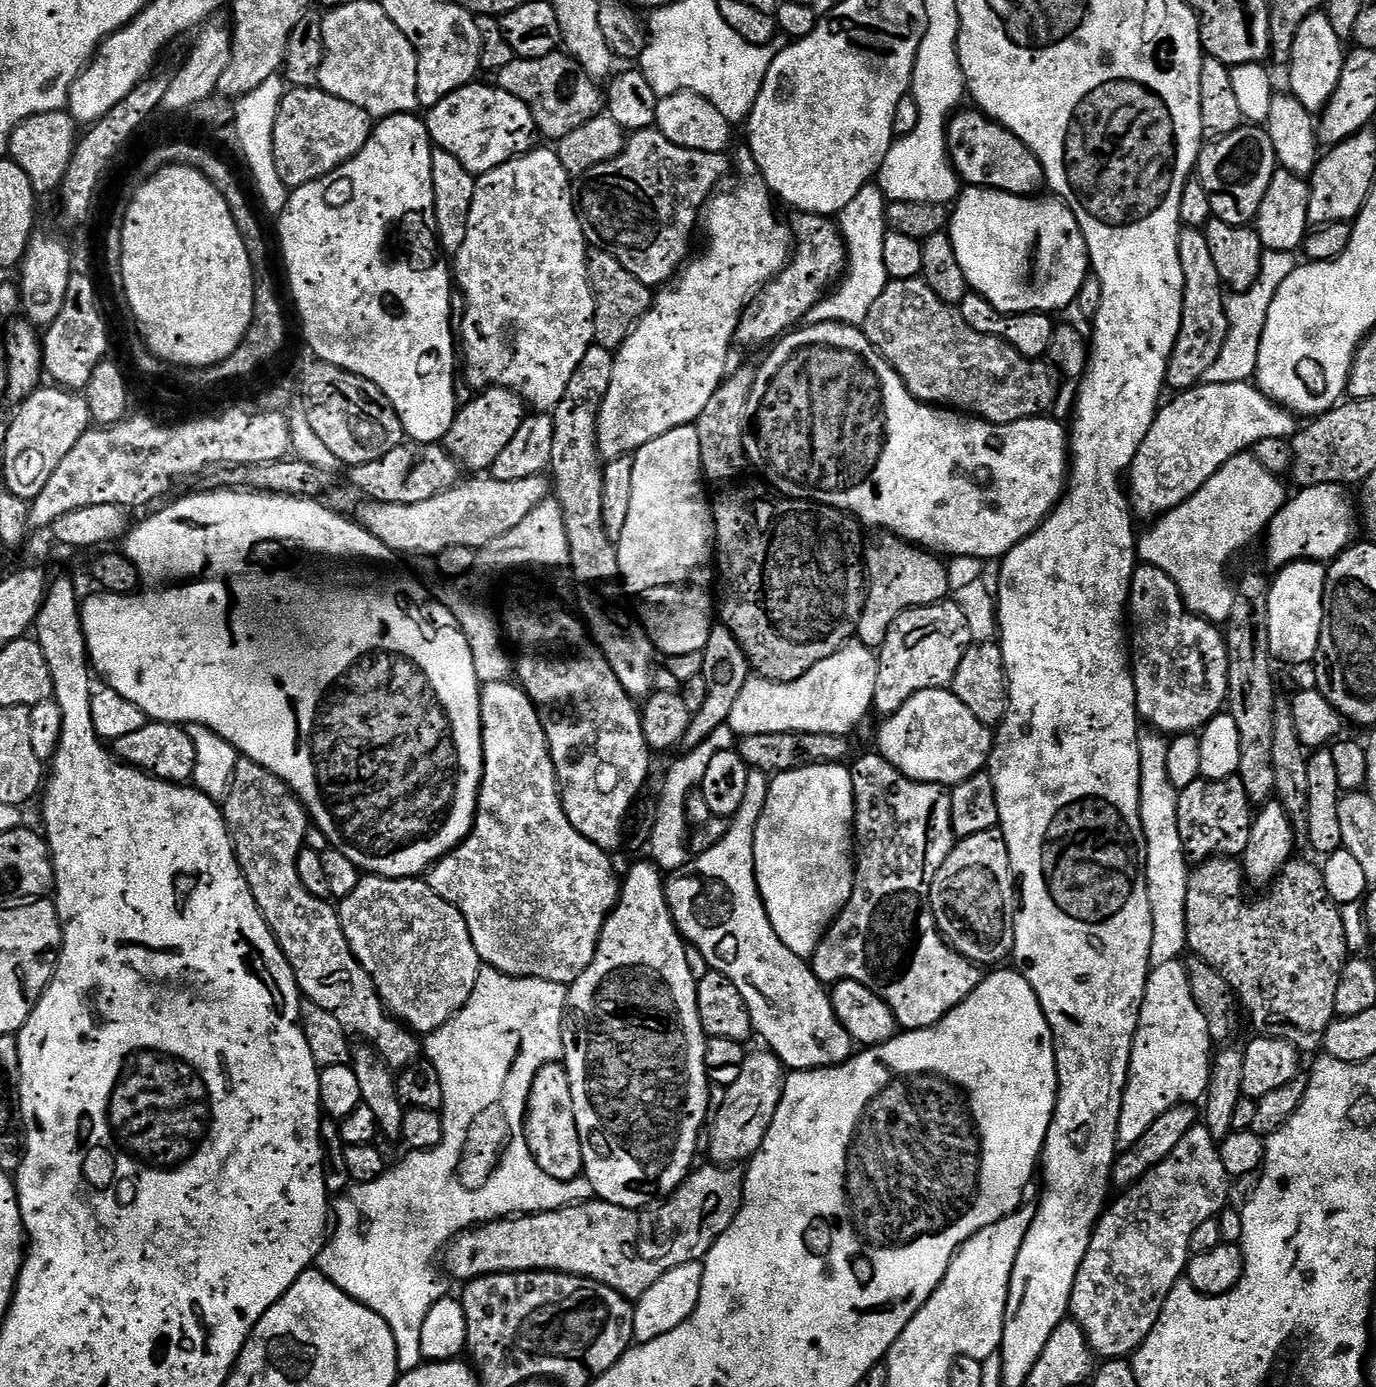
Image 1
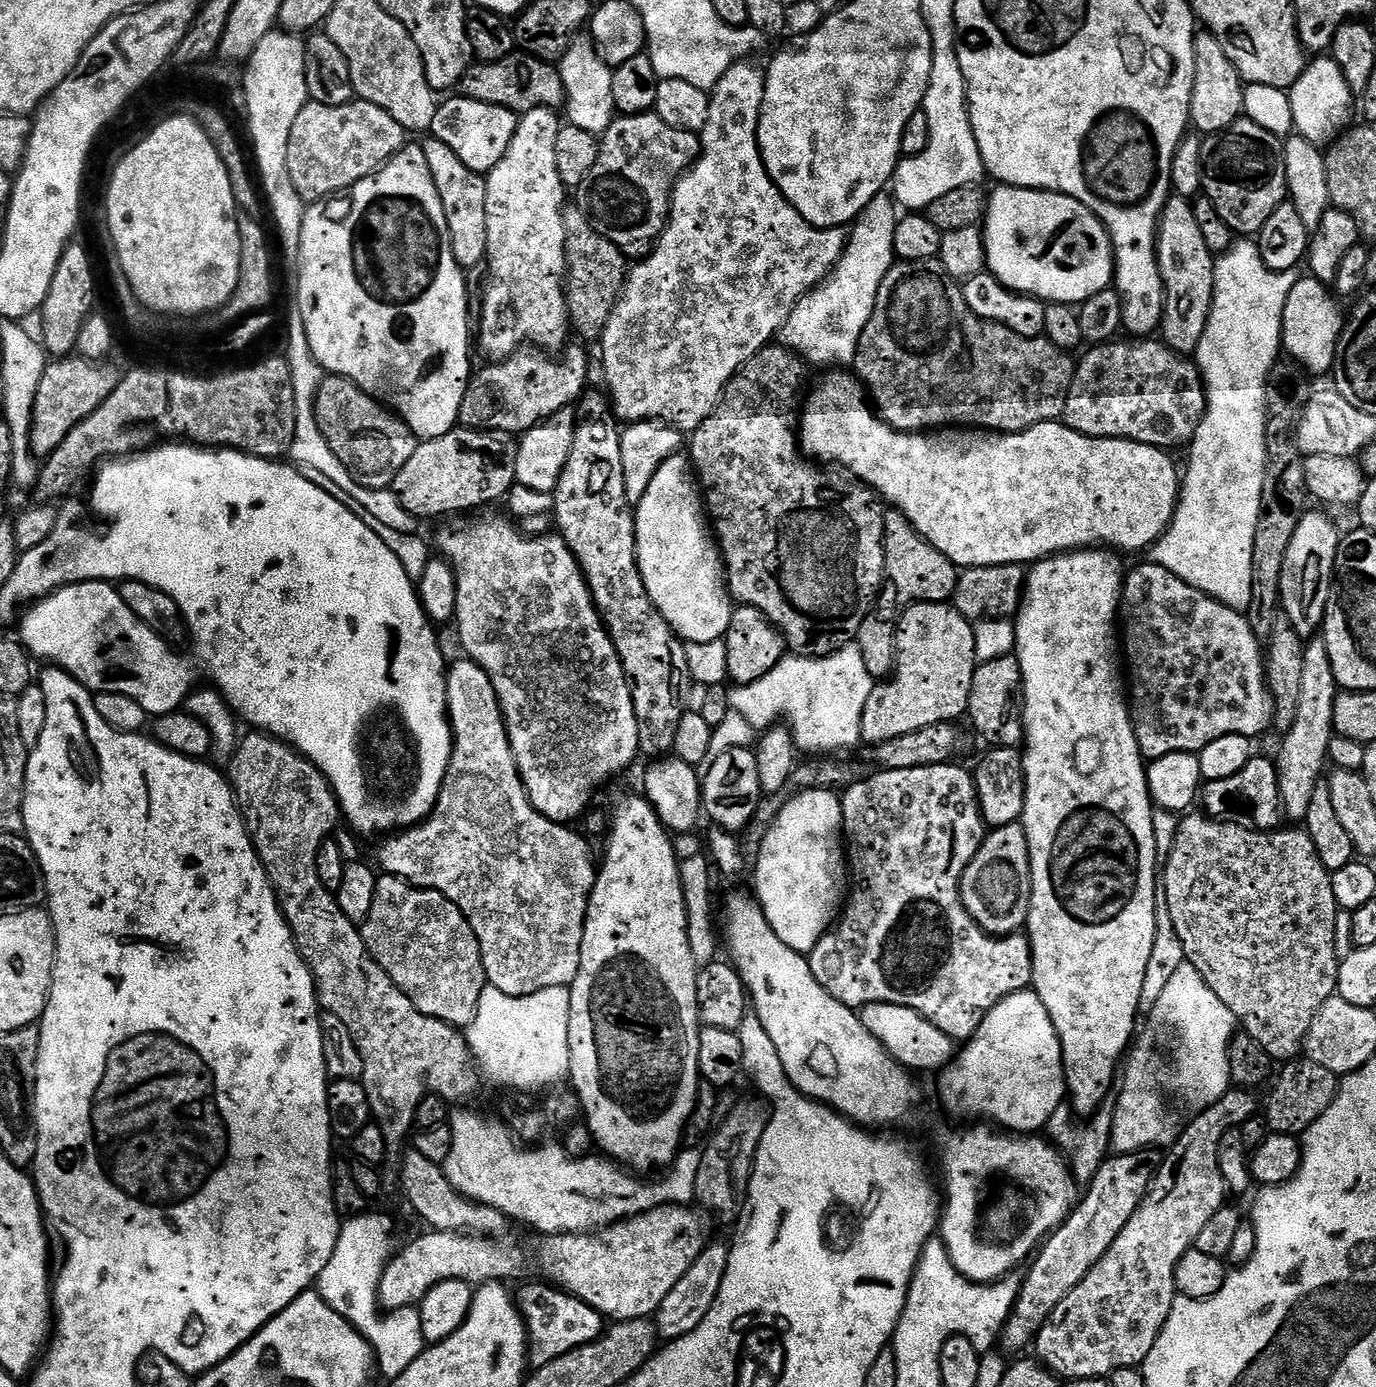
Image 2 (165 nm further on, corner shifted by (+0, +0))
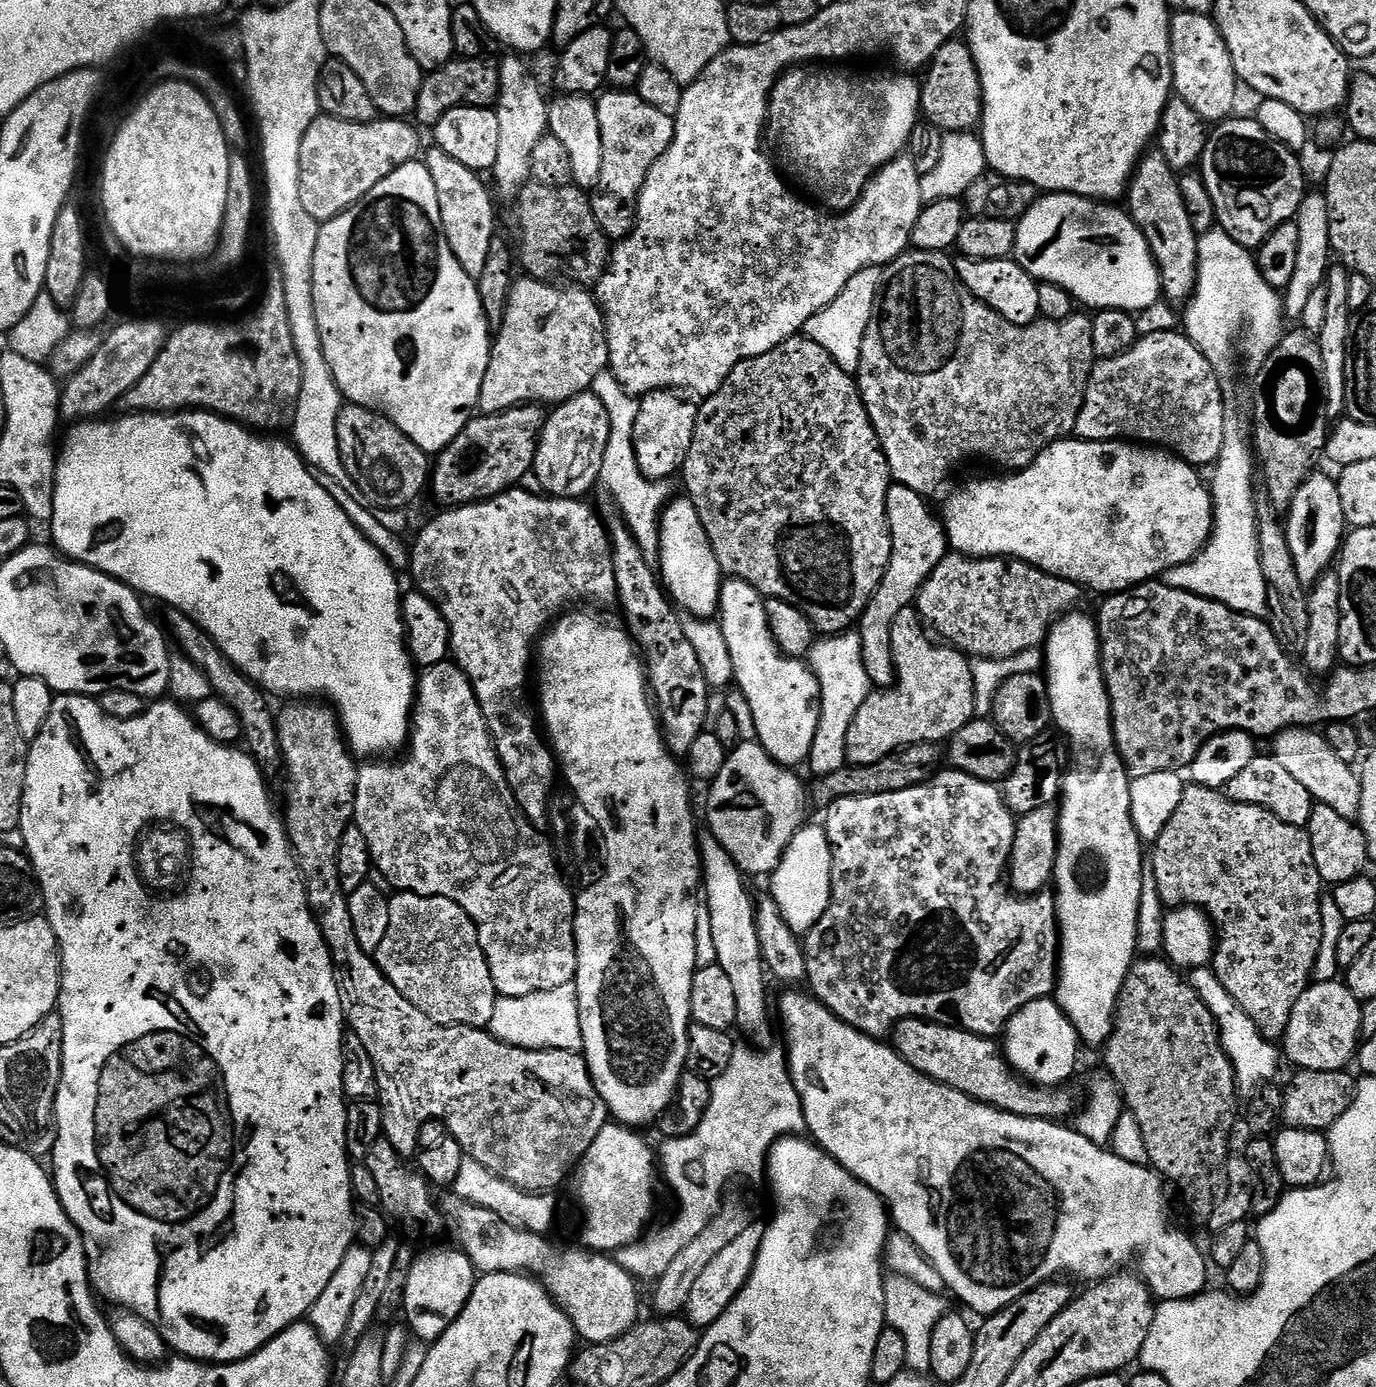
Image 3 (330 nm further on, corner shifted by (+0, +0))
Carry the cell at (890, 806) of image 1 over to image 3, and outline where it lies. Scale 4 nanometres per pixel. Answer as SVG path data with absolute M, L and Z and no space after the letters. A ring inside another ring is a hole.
M947 771L933 776L927 784L894 790L890 794L838 798L838 802L826 809L826 831L832 847L832 897L826 914L822 914L820 921L802 940L808 971L806 984L811 995L826 1005L838 1019L867 1036L887 1037L900 1021L915 1018L996 1038L1022 1006L1035 1000L1049 999L1056 990L1060 967L1060 924L1056 920L1056 897L1048 890L1037 892L1035 896L1022 896L1011 891L1006 883L1017 817L1006 806L1001 789L995 783L979 780L965 772Z

